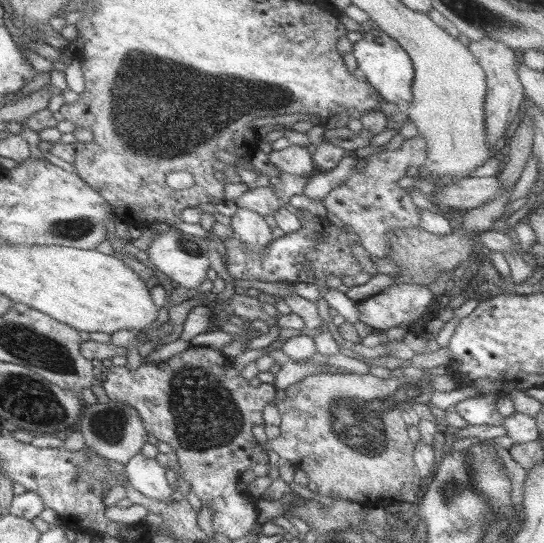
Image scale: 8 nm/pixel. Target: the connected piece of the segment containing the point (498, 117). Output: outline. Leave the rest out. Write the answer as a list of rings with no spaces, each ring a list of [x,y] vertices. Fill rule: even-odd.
[[[482,39],[482,41],[476,42],[471,41],[468,49],[486,74],[487,92],[484,104],[484,125],[486,125],[488,141],[490,141],[493,147],[496,147],[496,141],[504,135],[508,126],[518,115],[520,105],[522,105],[522,101],[526,98],[519,80],[519,64],[516,62],[516,53],[510,47],[490,39]]]

